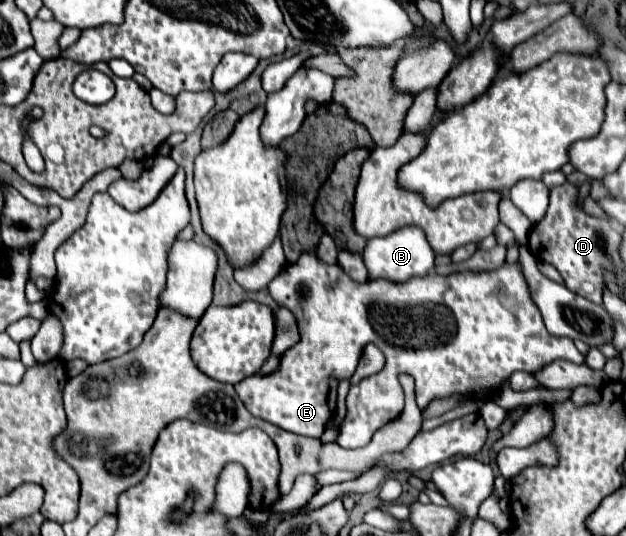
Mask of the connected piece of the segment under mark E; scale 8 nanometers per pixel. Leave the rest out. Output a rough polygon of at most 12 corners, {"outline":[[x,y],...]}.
{"outline":[[315,253],[269,283],[301,341],[235,385],[319,437],[367,343],[337,445],[403,411],[491,399],[567,359],[521,263],[355,283]]}

